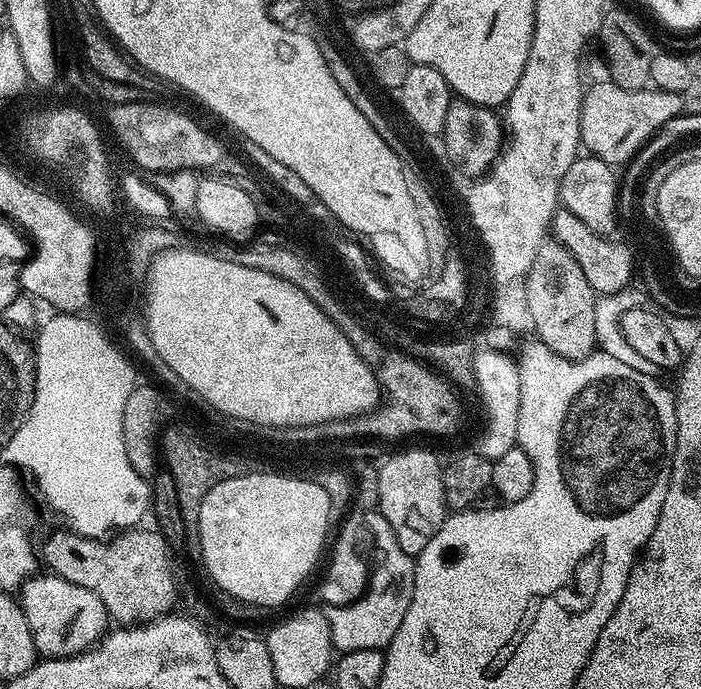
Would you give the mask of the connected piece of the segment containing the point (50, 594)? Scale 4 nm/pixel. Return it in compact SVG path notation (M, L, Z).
M33 576L19 589L18 599L26 614L26 622L30 622L36 651L44 658L77 656L79 652L85 652L105 635L107 624L110 624L106 606L96 592L86 586L74 586L74 582L61 576Z

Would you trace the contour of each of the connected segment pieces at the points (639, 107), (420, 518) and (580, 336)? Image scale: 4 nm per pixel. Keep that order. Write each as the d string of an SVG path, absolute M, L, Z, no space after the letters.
M605 82L589 87L580 104L580 143L591 155L613 166L627 165L648 140L663 126L685 111L685 97L661 88L622 90Z
M412 448L409 452L400 452L397 456L390 457L385 464L379 465L378 498L380 499L378 511L386 518L386 522L390 522L390 530L394 530L398 546L402 546L402 550L406 550L408 556L413 558L419 556L426 542L430 542L430 538L438 534L445 516L450 512L446 502L442 460L424 448Z
M561 244L544 248L532 272L528 295L531 297L527 319L536 327L535 339L554 354L567 360L581 360L597 351L595 304L598 294L586 280L582 266Z

